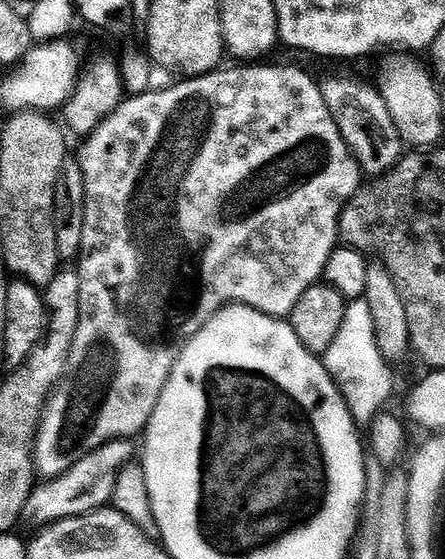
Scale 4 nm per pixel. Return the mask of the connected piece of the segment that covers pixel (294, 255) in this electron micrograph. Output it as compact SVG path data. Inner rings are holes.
M235 65L239 67L227 67L210 71L208 75L197 75L194 77L184 78L183 83L179 83L176 87L167 87L164 91L156 91L150 89L139 95L131 95L124 98L123 102L115 112L109 117L105 117L105 121L101 121L101 125L97 125L97 129L93 129L91 135L86 136L82 140L83 148L79 151L79 158L77 164L82 175L82 183L85 187L84 195L84 229L82 230L80 251L77 256L77 270L79 273L79 280L81 281L81 309L79 310L79 320L77 321L77 331L71 342L69 355L67 357L67 364L63 369L63 376L59 379L59 384L52 391L51 396L48 397L45 405L61 405L69 415L71 415L71 431L75 431L75 435L79 435L79 451L75 455L65 455L65 461L57 461L59 455L51 455L55 453L57 445L45 445L47 443L47 435L49 435L49 421L40 418L39 430L35 432L35 445L33 448L34 470L38 472L44 480L56 479L58 475L64 475L67 470L73 465L77 465L79 459L84 459L89 453L93 453L101 445L112 443L115 439L122 439L124 441L130 440L130 435L138 436L140 433L146 432L147 423L153 417L153 409L157 409L157 401L161 401L161 393L165 389L165 385L169 381L169 377L173 373L173 365L178 361L179 355L183 352L183 346L190 341L190 339L203 328L203 315L197 315L198 301L203 297L204 286L196 272L193 270L187 271L187 267L193 269L200 266L200 256L203 254L203 247L207 246L207 239L211 243L223 243L223 274L221 275L221 299L220 304L223 305L242 305L245 307L252 307L255 311L260 311L266 315L273 315L276 317L290 316L292 309L297 305L297 301L301 301L301 293L305 293L305 289L309 289L315 283L323 279L323 270L329 261L329 257L334 253L337 244L340 242L339 237L339 214L343 212L343 206L354 197L355 192L360 190L361 172L359 164L355 162L351 156L351 150L347 147L347 142L341 137L341 133L337 129L337 125L333 121L333 113L329 109L329 105L323 96L322 86L317 82L313 76L307 72L302 71L299 67L259 67L263 65ZM179 151L187 151L187 163L179 163ZM231 251L239 251L239 255L235 255L235 259L231 259ZM251 251L256 251L258 256L252 257Z

